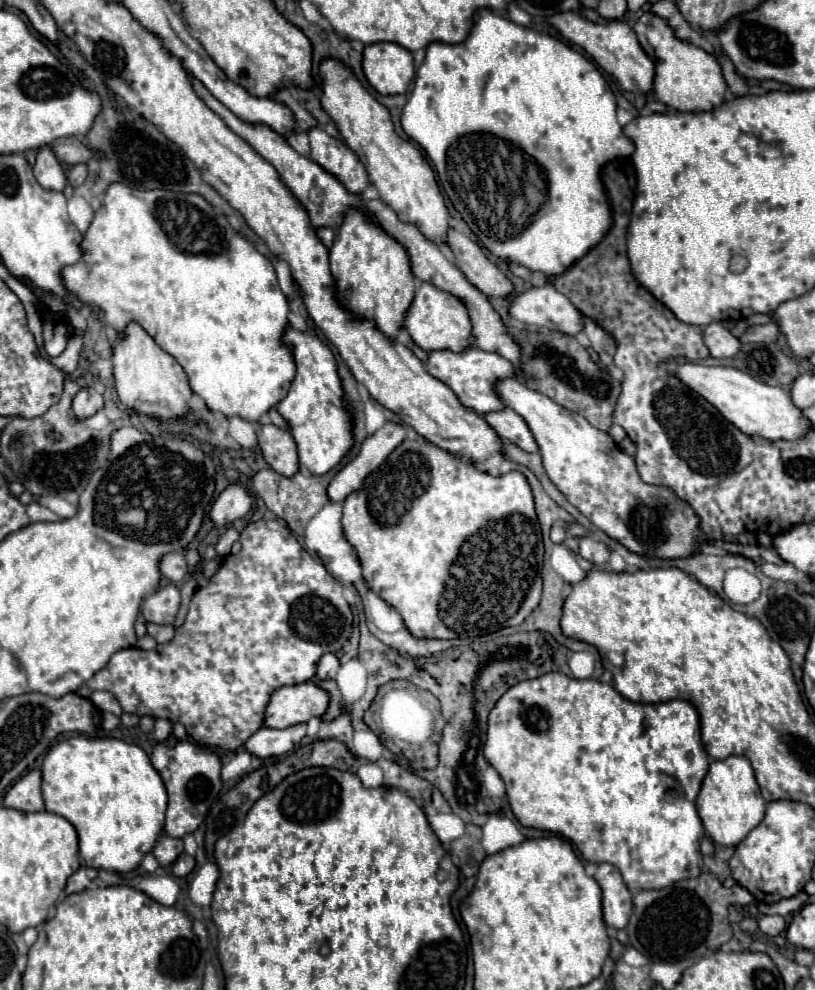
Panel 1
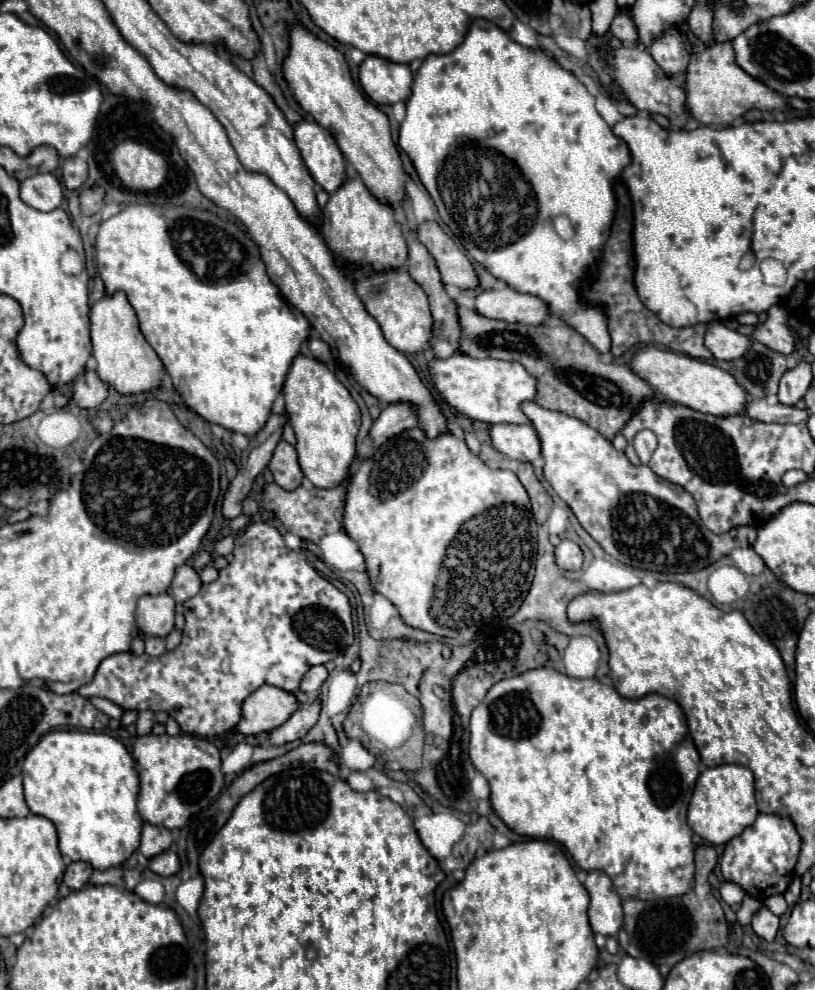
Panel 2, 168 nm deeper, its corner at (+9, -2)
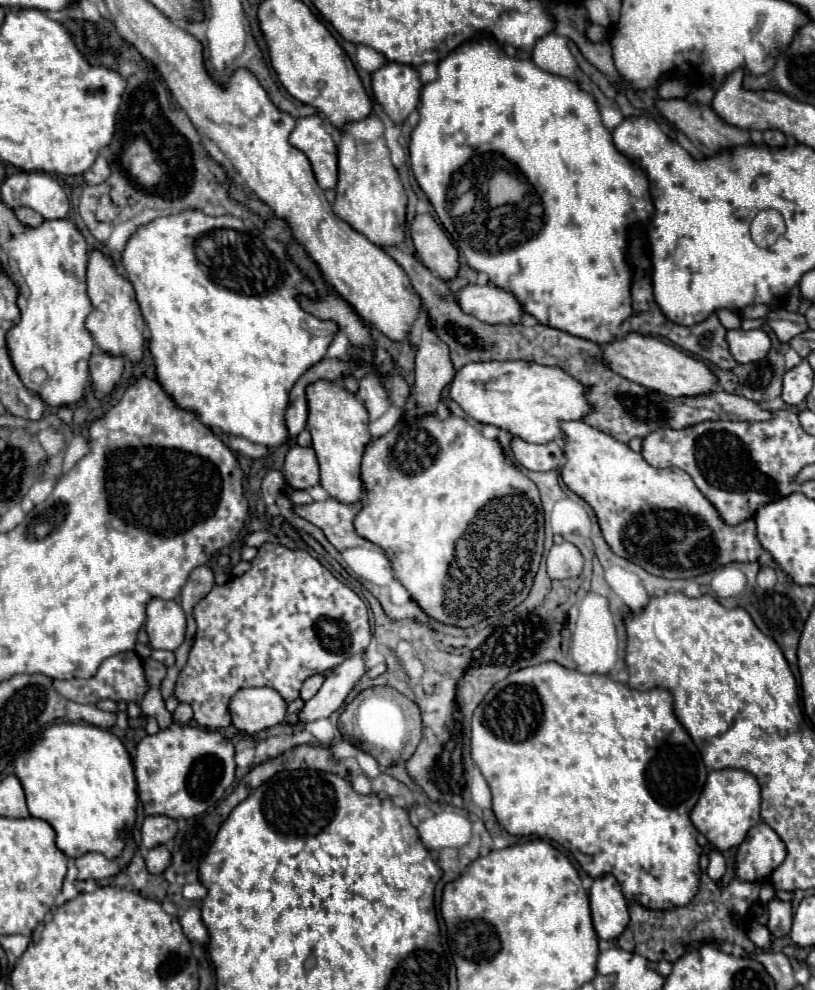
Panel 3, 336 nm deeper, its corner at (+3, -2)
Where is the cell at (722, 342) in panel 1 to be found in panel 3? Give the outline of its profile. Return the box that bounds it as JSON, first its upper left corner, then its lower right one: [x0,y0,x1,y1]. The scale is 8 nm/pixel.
[726,329,770,363]

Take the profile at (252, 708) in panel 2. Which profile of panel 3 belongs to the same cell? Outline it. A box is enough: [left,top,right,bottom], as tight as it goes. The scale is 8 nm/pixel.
[230,687,288,733]

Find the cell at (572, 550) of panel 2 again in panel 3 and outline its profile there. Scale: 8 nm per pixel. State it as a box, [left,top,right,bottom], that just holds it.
[548,541,582,579]

